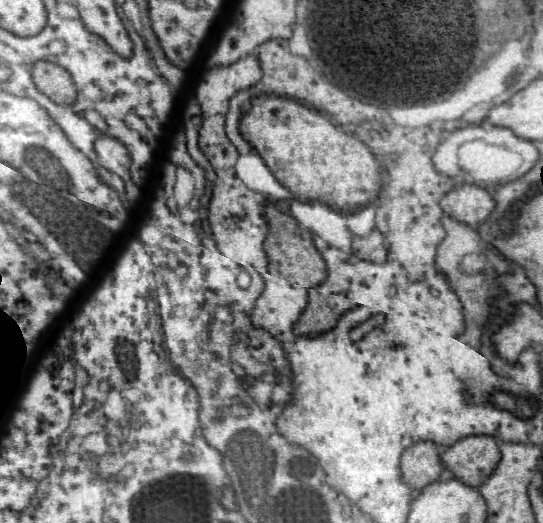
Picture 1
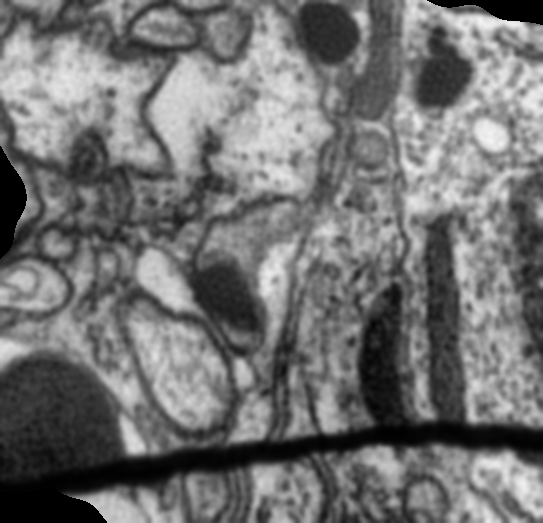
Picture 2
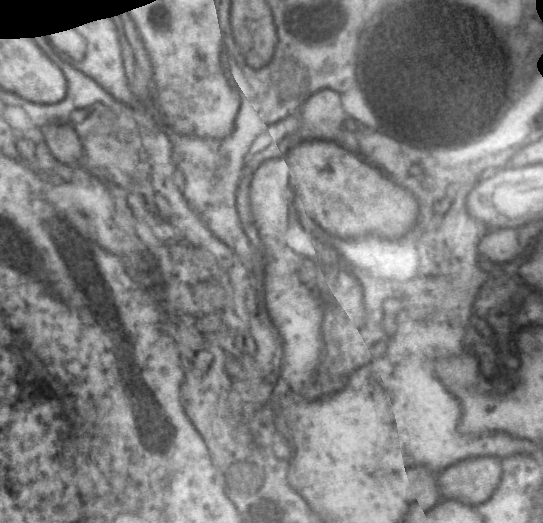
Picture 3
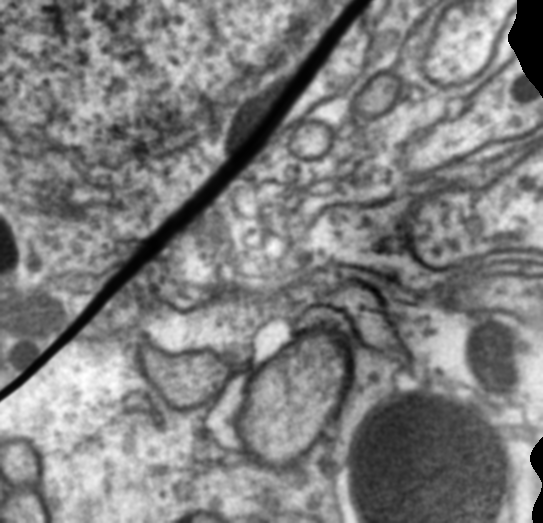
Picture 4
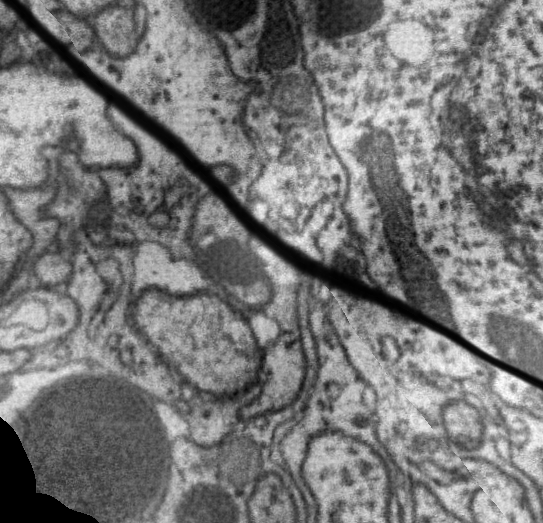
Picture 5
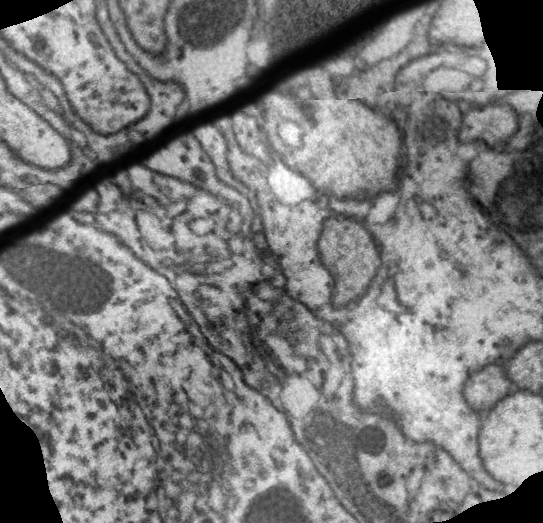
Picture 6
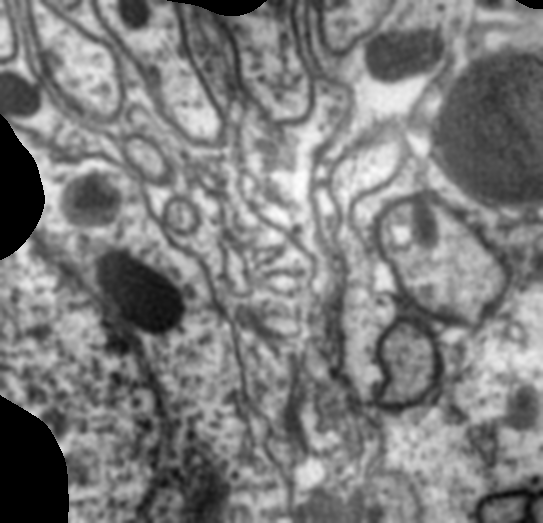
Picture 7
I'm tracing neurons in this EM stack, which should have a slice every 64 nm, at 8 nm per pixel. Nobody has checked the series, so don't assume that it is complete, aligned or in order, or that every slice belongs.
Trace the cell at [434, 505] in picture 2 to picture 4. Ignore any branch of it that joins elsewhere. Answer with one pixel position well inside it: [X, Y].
[374, 100]

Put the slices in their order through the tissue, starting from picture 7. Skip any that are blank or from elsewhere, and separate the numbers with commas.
7, 6, 4, 1, 3, 5, 2

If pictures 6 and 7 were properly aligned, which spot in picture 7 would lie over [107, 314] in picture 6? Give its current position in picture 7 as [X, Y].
[163, 340]

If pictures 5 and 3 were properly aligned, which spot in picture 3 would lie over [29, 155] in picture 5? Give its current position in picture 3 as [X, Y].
[530, 356]

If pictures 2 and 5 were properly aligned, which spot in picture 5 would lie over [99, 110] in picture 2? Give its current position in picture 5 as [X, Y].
[64, 125]

